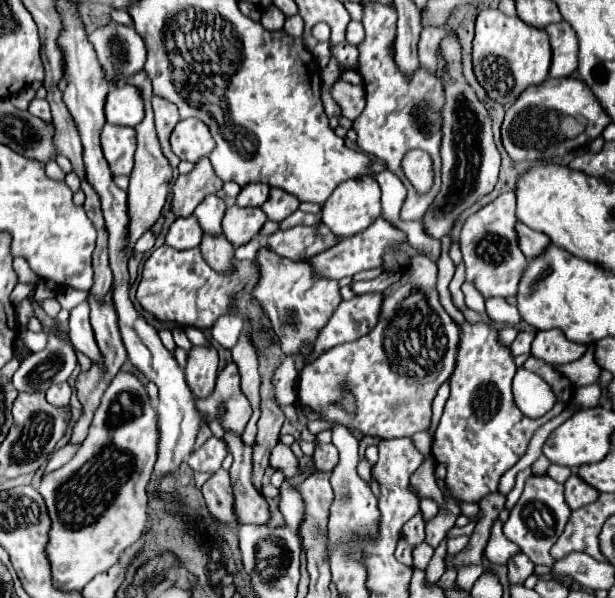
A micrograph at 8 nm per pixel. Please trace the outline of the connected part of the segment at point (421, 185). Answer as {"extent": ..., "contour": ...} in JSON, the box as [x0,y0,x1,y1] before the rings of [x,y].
{"extent":[402,150,434,194],"contour":[[[410,150],[404,154],[402,170],[406,178],[412,182],[416,192],[426,194],[434,182],[434,170],[432,170],[432,158],[424,150]]]}

